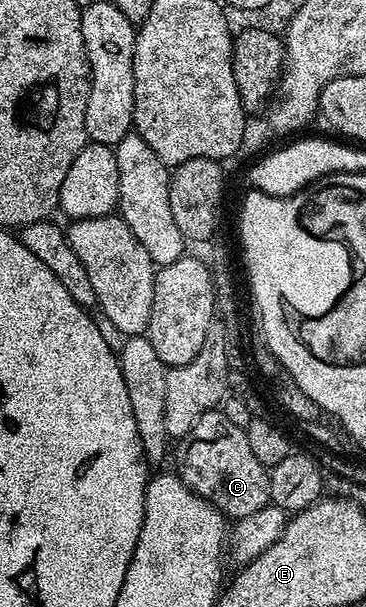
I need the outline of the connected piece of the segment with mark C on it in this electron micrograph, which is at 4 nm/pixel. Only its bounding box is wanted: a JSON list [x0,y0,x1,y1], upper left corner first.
[176,409,270,520]

